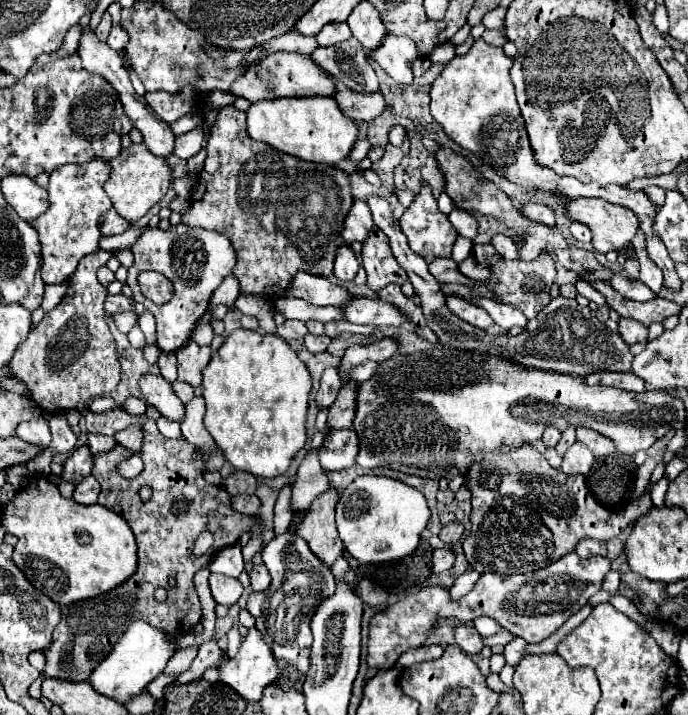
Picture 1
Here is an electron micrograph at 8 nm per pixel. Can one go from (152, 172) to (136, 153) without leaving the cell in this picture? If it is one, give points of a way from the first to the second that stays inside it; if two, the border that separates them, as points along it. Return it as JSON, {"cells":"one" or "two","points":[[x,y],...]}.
{"cells":"one","points":[[147,161]]}

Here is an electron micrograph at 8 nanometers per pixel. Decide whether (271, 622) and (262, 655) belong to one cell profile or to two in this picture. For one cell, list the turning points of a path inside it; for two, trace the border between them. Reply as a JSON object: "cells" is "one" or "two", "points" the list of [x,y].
{"cells":"two","points":[[256,625],[269,643],[278,662],[280,672],[275,682]]}

